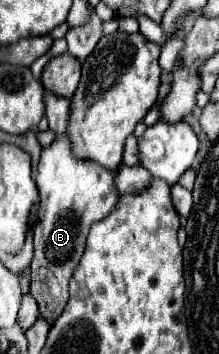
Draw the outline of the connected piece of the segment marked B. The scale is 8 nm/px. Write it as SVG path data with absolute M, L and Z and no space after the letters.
M58 135L56 141L42 151L38 163L38 221L34 225L34 259L30 265L30 295L40 307L40 317L50 325L58 319L68 303L68 281L82 257L86 233L90 225L102 221L118 203L120 195L114 189L116 173L92 161L74 159L70 141Z

